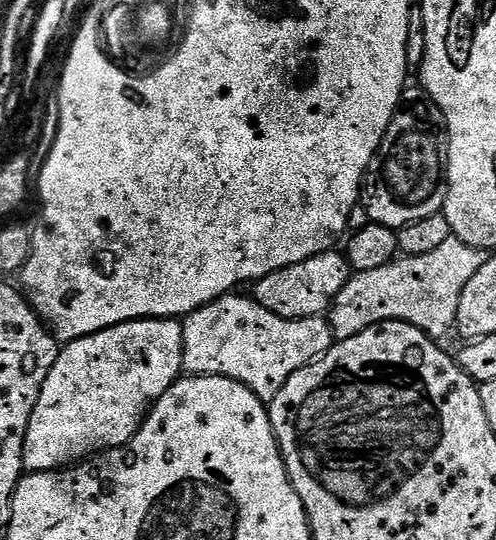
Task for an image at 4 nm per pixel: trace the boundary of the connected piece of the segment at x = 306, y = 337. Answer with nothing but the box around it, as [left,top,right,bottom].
[182,294,333,402]

